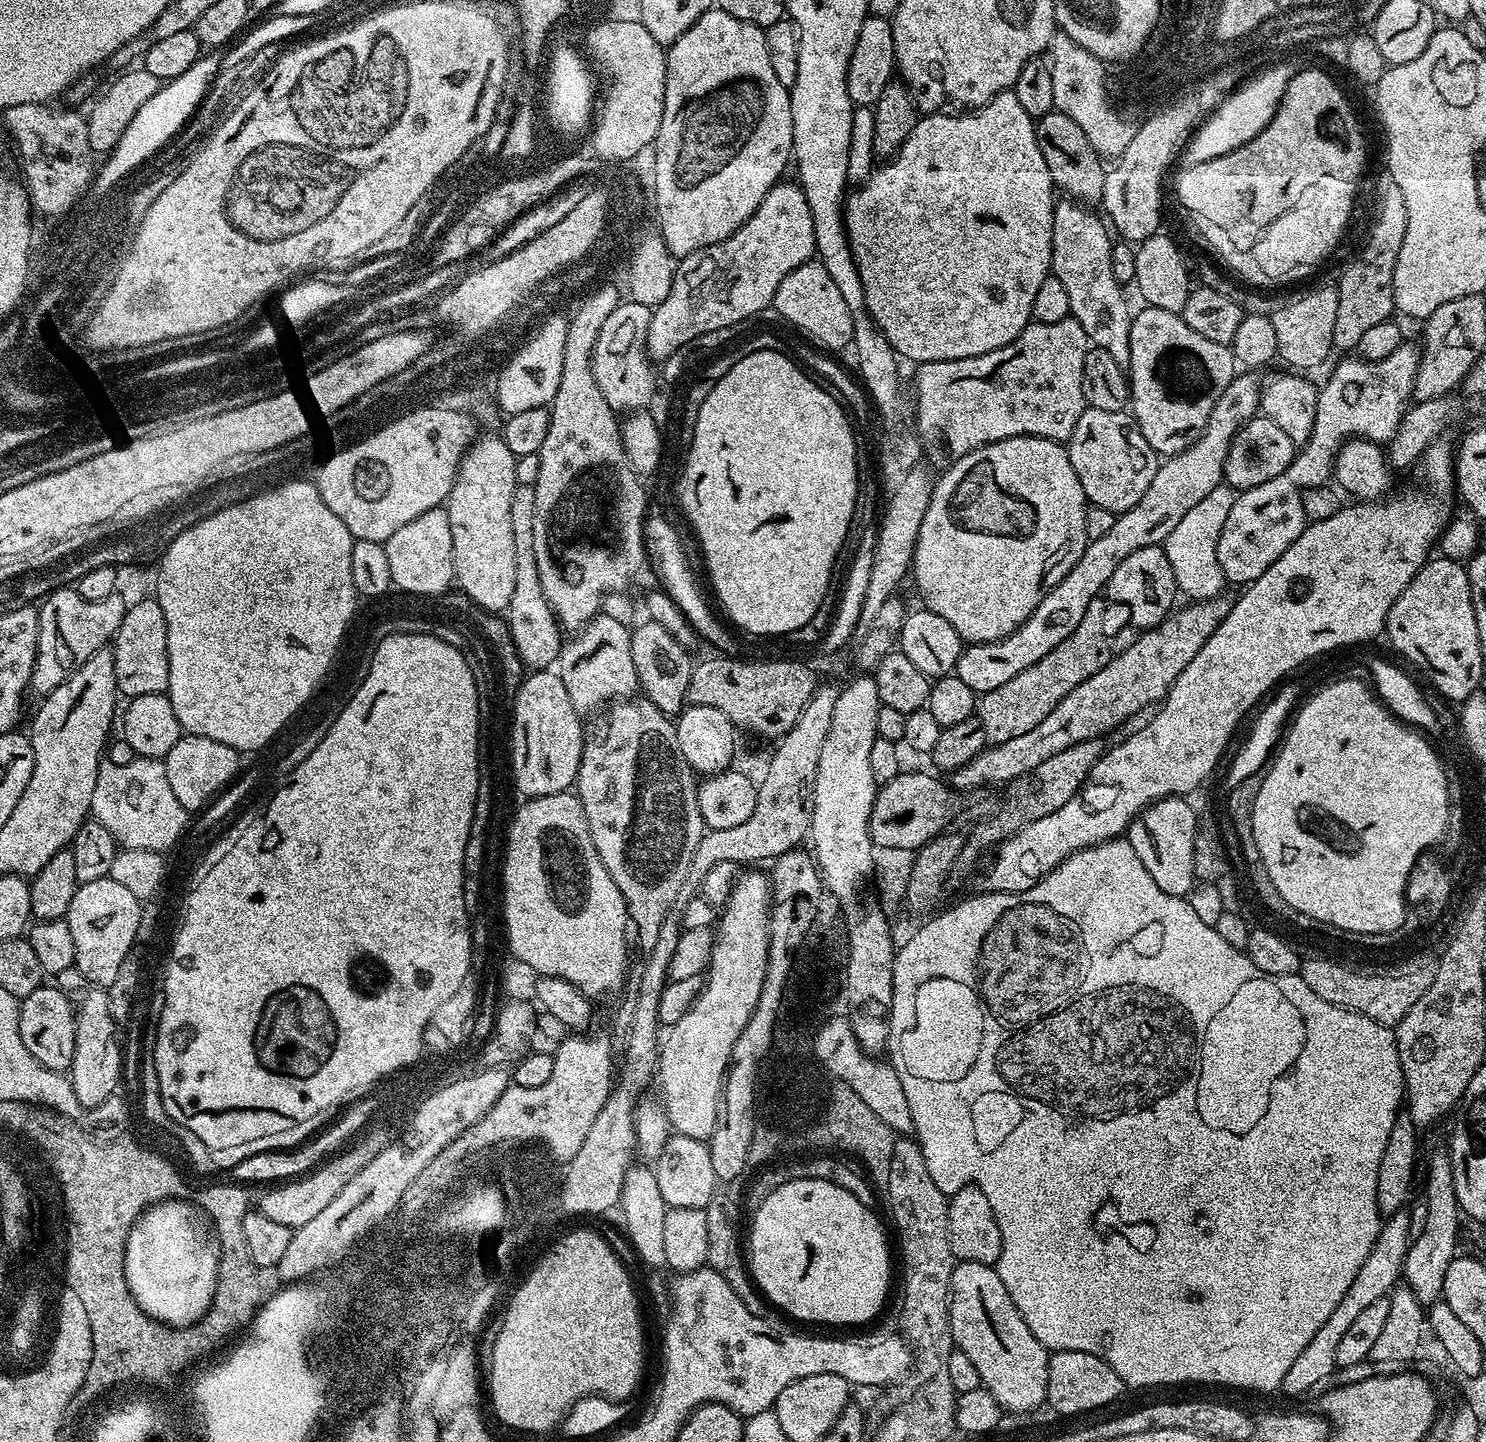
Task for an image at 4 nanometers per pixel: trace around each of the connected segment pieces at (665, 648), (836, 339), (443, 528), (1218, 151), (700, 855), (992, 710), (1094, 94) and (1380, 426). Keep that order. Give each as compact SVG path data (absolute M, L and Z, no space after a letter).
M651 622L633 627L631 633L630 654L634 654L636 682L643 699L658 706L665 716L675 717L684 711L688 699L690 674L694 667L694 660L688 657L689 649L676 642L665 627Z
M807 262L790 270L782 284L774 294L771 307L784 320L789 320L796 328L801 328L806 335L821 349L845 348L852 343L852 315L846 310L846 302L834 286L830 274L826 274L826 266L818 262Z
M447 507L431 508L426 514L418 514L414 522L406 522L388 540L383 541L386 558L390 562L390 578L393 585L416 596L439 597L453 587L452 539Z
M1280 62L1260 74L1255 73L1238 88L1233 90L1229 97L1205 119L1202 128L1193 133L1182 150L1182 160L1186 166L1198 165L1199 162L1209 161L1210 158L1221 157L1230 150L1252 141L1276 115L1277 106L1281 102L1282 94L1290 78L1299 71L1299 65L1292 62Z
M838 684L817 685L798 722L777 741L778 746L770 762L765 765L764 781L756 789L754 813L750 814L750 818L729 829L705 831L691 859L686 879L678 890L673 904L675 913L683 912L690 898L699 893L706 874L719 862L734 862L738 866L748 866L750 862L762 860L768 862L797 847L802 842L800 840L807 837L812 823L813 786L818 758L821 757L822 743L830 730L830 720L840 689Z
M1107 598L1092 600L1086 614L1082 614L1082 622L1078 622L1078 630L1074 630L1066 642L1050 650L1050 654L1034 666L1022 670L1022 674L1014 674L1014 678L998 686L998 690L990 690L979 697L978 715L988 741L998 745L1038 726L1060 700L1108 664L1114 655L1114 634L1131 619L1130 606L1122 602Z
M1061 31L1052 35L1048 47L1051 62L1051 96L1055 111L1069 115L1086 133L1086 138L1102 158L1112 160L1125 152L1133 138L1135 127L1129 125L1117 112L1117 107L1106 90L1106 66L1103 61L1078 46L1072 38Z
M1411 342L1401 344L1394 354L1390 354L1390 358L1342 361L1333 370L1324 388L1322 384L1319 389L1318 414L1314 418L1314 430L1308 443L1303 445L1303 455L1305 452L1308 456L1335 457L1341 445L1353 438L1373 442L1391 440L1404 418L1406 405L1413 399L1419 365L1420 349Z

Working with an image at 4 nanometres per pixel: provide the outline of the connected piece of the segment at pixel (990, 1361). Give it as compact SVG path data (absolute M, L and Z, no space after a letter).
M959 1261L948 1283L948 1317L953 1345L976 1367L980 1382L1008 1412L1032 1412L1048 1398L1048 1349L1030 1334L995 1267Z

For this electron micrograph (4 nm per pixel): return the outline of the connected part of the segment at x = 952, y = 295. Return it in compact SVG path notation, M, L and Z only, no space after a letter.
M1015 91L1000 92L981 108L965 111L964 116L940 116L924 114L919 117L914 130L902 142L895 156L891 157L857 192L849 191L844 202L844 229L848 231L848 241L852 257L862 278L862 290L866 294L866 306L872 321L882 330L897 357L905 361L916 360L917 365L939 360L961 360L986 354L1006 346L1032 320L1034 294L1038 286L1052 271L1052 209L1054 207L1054 185L1052 175L1038 150L1036 120L1028 113L1028 108L1016 96Z

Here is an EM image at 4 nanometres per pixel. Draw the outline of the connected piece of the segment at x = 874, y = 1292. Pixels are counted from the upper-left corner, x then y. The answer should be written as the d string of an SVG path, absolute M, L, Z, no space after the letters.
M798 1178L794 1182L786 1182L778 1186L762 1202L762 1206L754 1209L756 1216L752 1220L752 1233L746 1236L746 1252L750 1257L750 1275L759 1291L766 1297L769 1305L781 1308L784 1312L789 1312L796 1320L809 1320L812 1324L864 1324L867 1320L872 1320L880 1312L880 1307L884 1304L884 1299L888 1296L888 1271L892 1264L888 1261L888 1240L884 1237L884 1228L880 1225L877 1213L873 1209L862 1206L850 1190L842 1190L829 1180L819 1180L818 1178Z

